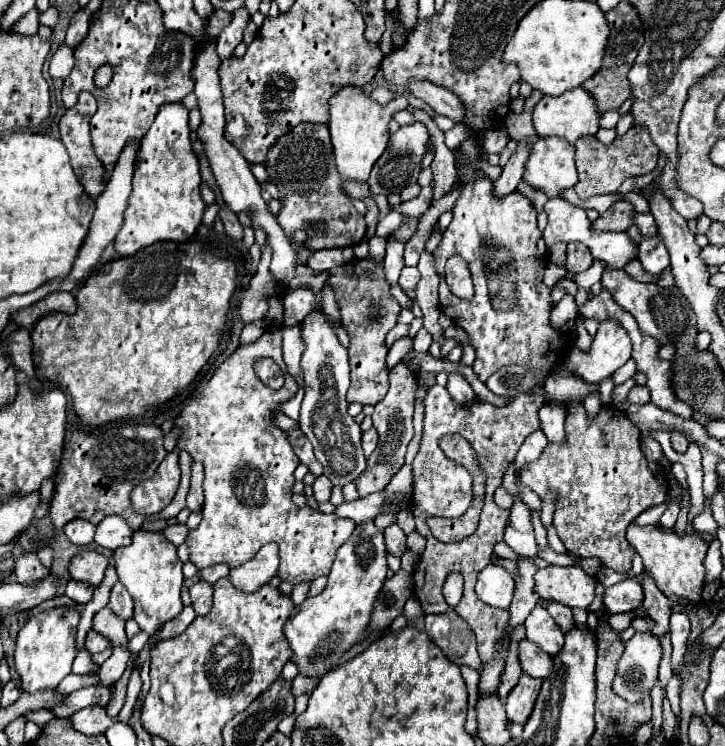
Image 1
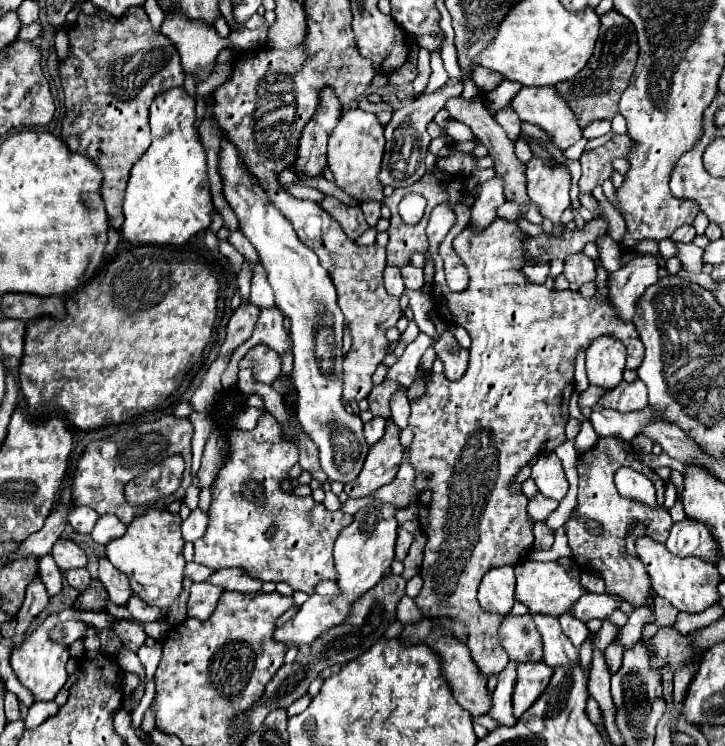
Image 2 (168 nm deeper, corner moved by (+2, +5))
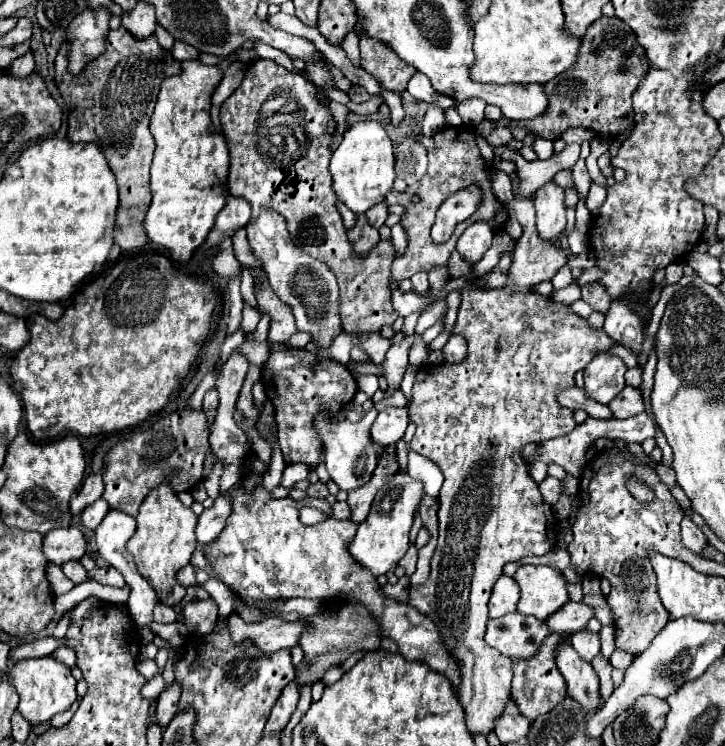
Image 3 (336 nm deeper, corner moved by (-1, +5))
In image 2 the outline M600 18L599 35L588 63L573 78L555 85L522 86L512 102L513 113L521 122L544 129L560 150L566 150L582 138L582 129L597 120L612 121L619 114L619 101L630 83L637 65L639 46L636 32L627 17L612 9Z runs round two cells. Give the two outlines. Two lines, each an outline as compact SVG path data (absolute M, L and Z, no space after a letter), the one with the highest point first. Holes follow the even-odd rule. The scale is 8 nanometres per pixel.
M612 9L599 18L599 35L588 63L573 78L555 85L558 94L574 112L581 129L597 120L612 121L619 114L620 98L632 79L639 55L636 32L627 17Z
M522 86L516 96L512 98L509 106L513 108L513 113L517 115L517 118L520 118L521 122L530 122L530 124L538 125L544 129L552 137L553 144L562 151L582 138L582 129L576 121L574 112L569 108L568 103L565 103L562 99L562 96L558 94L556 87Z

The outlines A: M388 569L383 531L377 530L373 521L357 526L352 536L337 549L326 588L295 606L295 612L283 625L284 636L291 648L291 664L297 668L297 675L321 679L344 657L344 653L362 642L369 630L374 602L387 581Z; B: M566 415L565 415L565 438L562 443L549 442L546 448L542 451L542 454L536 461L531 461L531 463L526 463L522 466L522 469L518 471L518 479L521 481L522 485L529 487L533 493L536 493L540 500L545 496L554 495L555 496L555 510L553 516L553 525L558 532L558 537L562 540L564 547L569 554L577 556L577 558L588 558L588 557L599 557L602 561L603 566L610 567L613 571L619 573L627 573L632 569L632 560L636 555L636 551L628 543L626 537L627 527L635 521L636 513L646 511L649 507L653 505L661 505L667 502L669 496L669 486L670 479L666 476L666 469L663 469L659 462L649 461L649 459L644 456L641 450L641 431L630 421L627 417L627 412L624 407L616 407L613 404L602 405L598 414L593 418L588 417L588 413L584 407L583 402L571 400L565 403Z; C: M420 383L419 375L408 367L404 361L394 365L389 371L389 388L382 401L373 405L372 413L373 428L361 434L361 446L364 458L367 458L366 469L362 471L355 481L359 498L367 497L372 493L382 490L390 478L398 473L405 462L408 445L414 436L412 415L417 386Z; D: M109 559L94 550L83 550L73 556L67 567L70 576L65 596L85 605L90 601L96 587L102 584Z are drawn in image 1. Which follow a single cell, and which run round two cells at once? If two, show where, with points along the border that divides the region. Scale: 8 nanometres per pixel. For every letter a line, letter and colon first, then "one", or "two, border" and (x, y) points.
A: one
B: one
C: two, border (373, 428), (377, 433), (377, 441), (375, 448), (367, 458)
D: two, border (70, 578), (88, 582), (94, 588)

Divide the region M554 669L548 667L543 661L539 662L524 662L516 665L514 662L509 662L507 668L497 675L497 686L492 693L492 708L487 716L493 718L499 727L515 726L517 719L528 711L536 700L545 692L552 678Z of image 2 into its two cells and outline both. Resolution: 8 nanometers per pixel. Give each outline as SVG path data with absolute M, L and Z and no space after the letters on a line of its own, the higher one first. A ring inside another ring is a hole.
M509 662L507 668L497 675L497 686L492 693L492 708L487 716L493 718L499 727L511 727L517 723L513 716L512 694L516 684L516 663Z
M543 661L524 662L516 667L517 678L512 694L513 716L519 719L545 692L554 669Z

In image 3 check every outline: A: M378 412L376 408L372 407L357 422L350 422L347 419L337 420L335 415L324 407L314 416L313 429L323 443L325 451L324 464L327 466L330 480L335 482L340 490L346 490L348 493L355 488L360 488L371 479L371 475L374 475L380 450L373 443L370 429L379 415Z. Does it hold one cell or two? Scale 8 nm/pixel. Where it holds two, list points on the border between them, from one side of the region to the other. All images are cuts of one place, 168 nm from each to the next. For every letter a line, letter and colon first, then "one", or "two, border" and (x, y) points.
A: one

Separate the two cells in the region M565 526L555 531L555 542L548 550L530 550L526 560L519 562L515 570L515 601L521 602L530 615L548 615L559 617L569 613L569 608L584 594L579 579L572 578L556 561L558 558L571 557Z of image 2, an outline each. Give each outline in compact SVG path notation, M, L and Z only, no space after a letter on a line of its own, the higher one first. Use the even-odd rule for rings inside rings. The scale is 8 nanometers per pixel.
M562 526L555 531L555 542L549 550L530 550L526 560L532 562L557 561L558 558L560 559L571 556L572 550L570 550L566 528L565 526Z
M523 560L514 567L515 601L521 602L530 615L559 617L569 613L569 608L584 594L579 579L572 578L556 561L532 562Z

